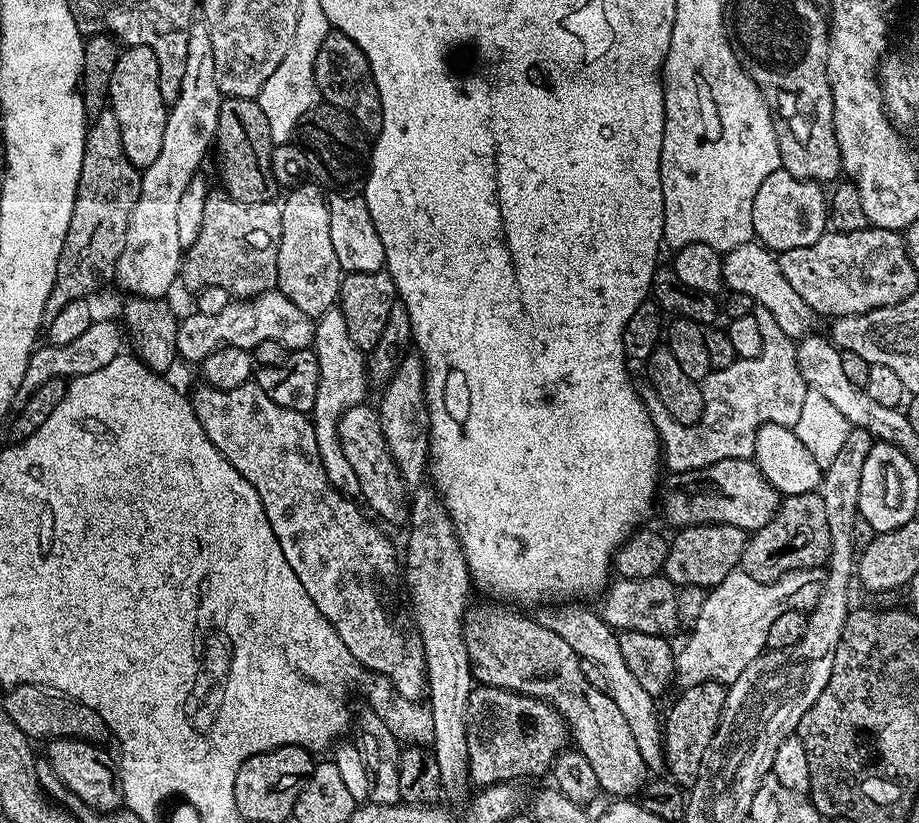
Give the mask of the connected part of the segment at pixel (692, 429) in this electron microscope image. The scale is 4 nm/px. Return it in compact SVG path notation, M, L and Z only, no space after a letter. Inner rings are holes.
M762 307L755 309L754 315L758 322L758 330L762 330L762 350L758 358L737 358L733 364L712 371L702 381L704 390L704 413L696 424L680 424L670 418L666 406L662 406L659 398L652 394L647 397L648 413L660 435L662 464L669 473L693 472L699 468L710 466L714 462L722 462L722 458L749 459L756 450L756 432L763 424L787 424L794 426L802 415L802 402L806 402L806 394L810 391L803 380L802 371L798 366L796 353L797 341L778 326L777 319L770 310Z

